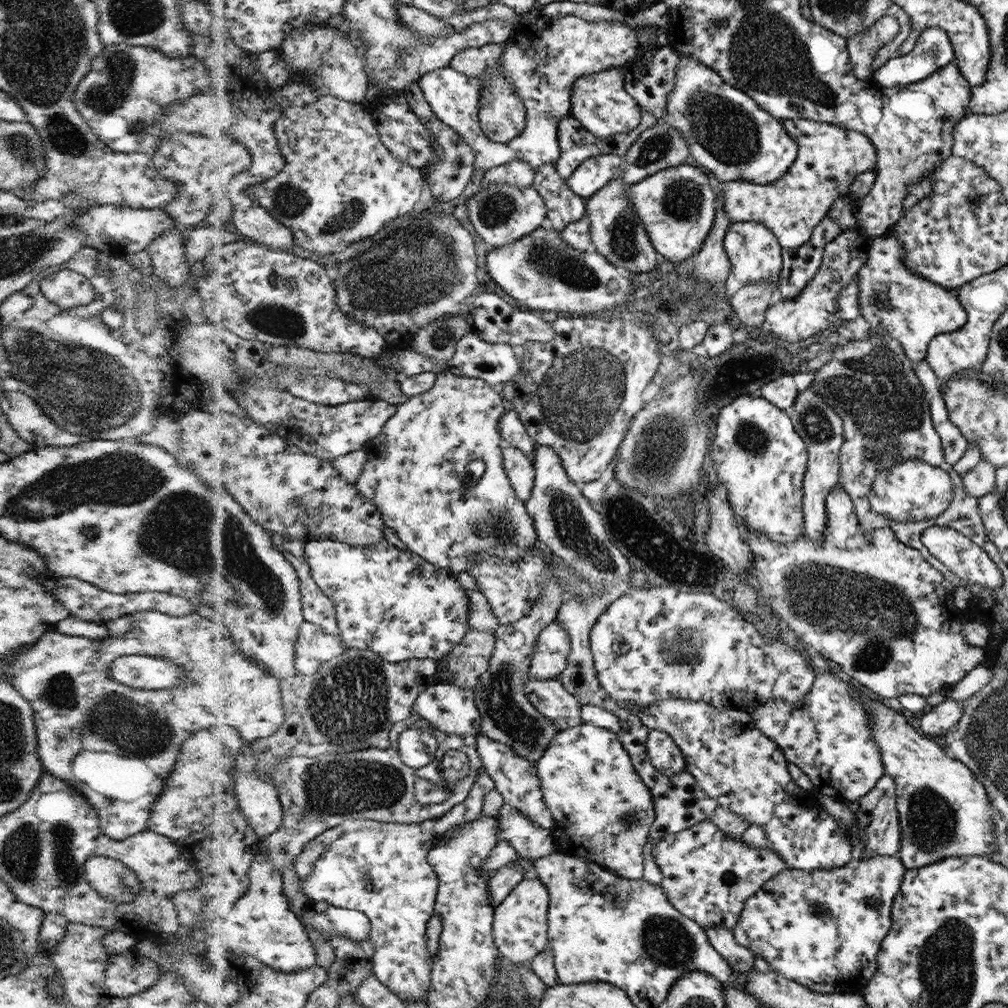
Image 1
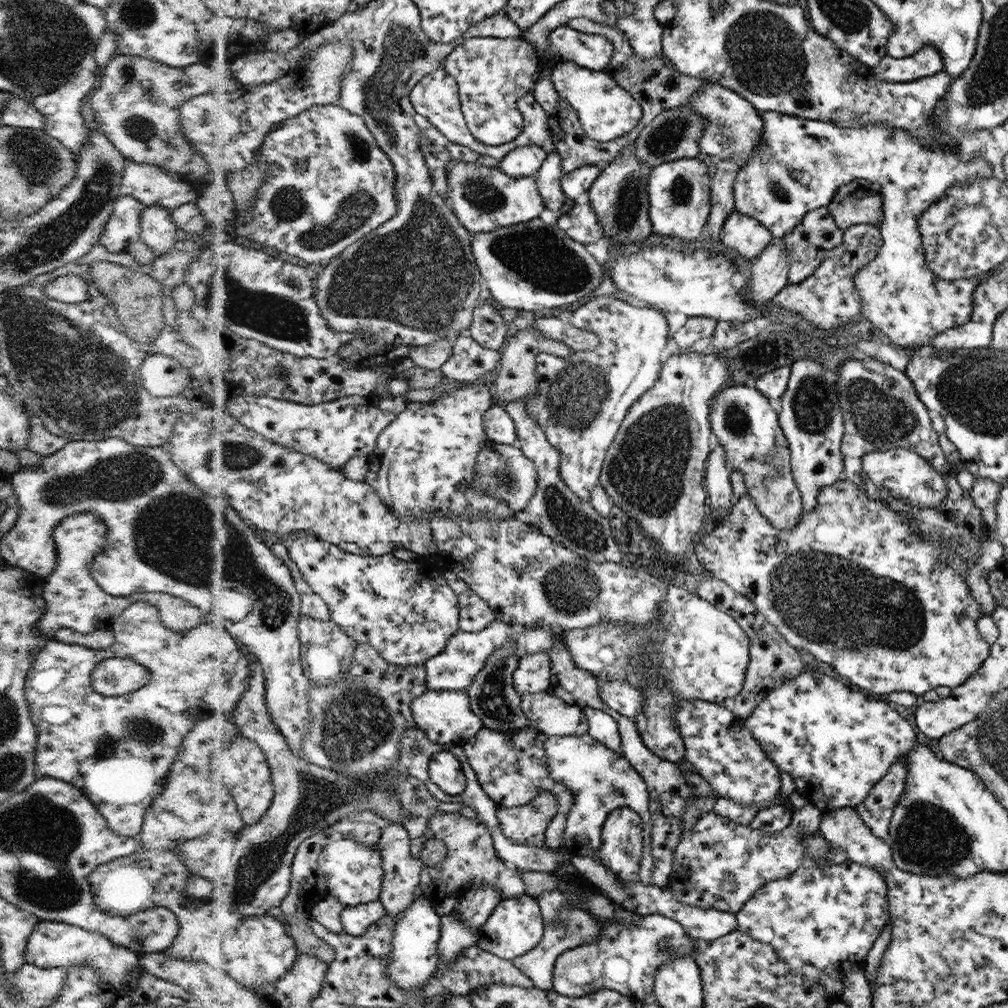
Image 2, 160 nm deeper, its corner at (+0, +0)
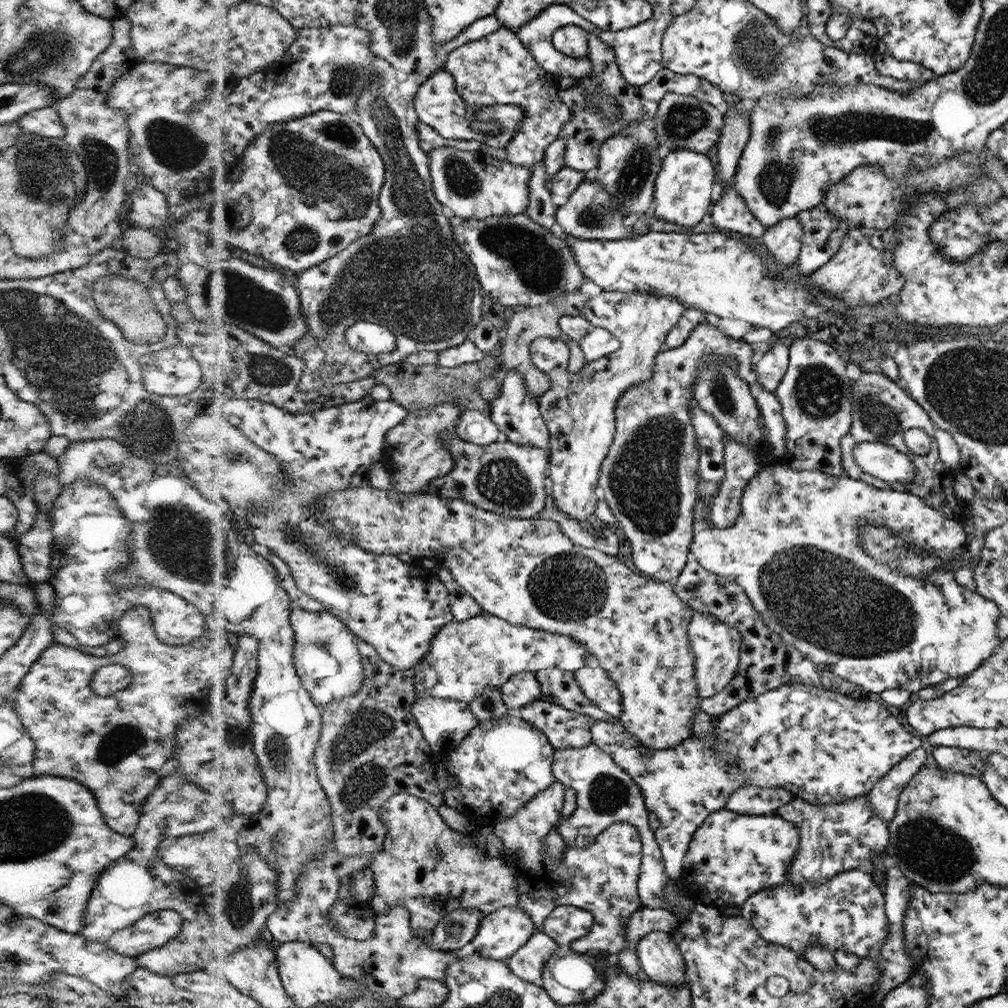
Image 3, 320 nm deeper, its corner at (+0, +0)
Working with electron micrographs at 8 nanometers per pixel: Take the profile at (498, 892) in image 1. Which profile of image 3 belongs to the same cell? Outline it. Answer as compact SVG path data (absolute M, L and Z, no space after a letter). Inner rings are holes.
M474 908L454 910L439 921L429 945L433 949L439 947L439 951L461 952L474 938L481 918L480 910Z

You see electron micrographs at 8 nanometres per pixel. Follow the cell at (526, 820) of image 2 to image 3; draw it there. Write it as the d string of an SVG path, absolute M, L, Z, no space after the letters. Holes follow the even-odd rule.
M553 783L544 791L538 792L513 816L502 818L492 828L492 833L498 836L501 844L516 857L514 859L509 855L501 860L515 869L517 874L516 888L519 889L519 900L514 905L528 913L535 927L533 936L524 947L505 963L520 980L531 981L539 986L543 983L545 964L558 947L558 944L541 930L545 917L553 908L569 905L591 913L592 925L589 932L568 944L576 957L601 951L615 957L628 945L628 937L624 933L625 921L629 915L642 907L637 887L643 841L633 825L626 822L610 824L588 847L563 849L564 855L559 862L553 862L549 858L544 846L544 836L547 836L549 829L560 818L564 789L565 786L561 783Z

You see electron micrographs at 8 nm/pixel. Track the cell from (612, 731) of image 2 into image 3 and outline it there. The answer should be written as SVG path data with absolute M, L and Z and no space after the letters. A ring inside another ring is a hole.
M789 682L763 695L744 700L739 706L715 717L713 737L711 732L707 737L689 736L675 748L659 752L641 746L618 719L597 720L591 728L591 742L597 749L608 753L632 777L641 788L649 812L659 817L660 827L655 830L655 839L669 880L677 879L683 872L684 854L692 840L692 832L700 827L709 813L724 808L729 795L738 788L745 785L782 788L811 805L840 803L867 795L875 783L901 759L916 751L921 742L917 736L905 732L897 718L893 718L880 701L861 702L845 698L836 691L801 682Z

